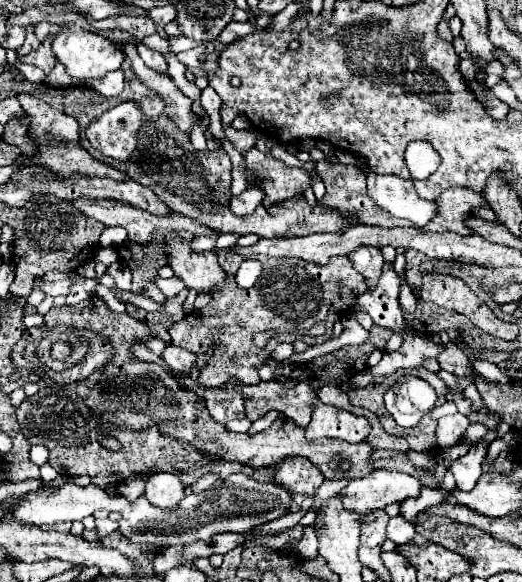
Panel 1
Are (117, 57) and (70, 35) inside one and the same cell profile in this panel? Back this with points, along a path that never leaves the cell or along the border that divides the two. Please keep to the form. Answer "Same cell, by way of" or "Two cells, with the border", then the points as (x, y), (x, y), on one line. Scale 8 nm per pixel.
Same cell, by way of (89, 52)

